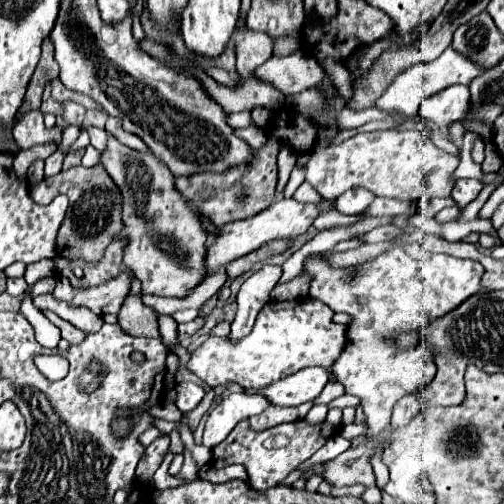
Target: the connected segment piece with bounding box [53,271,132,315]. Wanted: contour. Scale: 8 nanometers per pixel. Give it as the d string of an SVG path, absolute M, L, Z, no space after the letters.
M128 271L116 275L114 279L98 287L74 287L68 281L68 277L58 277L53 295L56 299L66 301L74 307L88 307L96 315L118 313L124 297L130 291L130 281L132 275Z

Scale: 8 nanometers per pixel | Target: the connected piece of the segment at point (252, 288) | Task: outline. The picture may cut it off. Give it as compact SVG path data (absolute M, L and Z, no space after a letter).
M264 265L264 267L260 267L260 271L256 271L252 277L248 277L244 281L244 285L240 287L238 297L236 297L238 311L232 321L232 333L228 335L230 341L236 343L252 331L256 315L270 301L270 291L280 281L280 277L282 277L280 267Z

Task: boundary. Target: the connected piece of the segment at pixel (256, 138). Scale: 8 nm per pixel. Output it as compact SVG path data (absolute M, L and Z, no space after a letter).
M256 127L237 129L236 135L245 140L253 149L263 147L267 140L267 134Z

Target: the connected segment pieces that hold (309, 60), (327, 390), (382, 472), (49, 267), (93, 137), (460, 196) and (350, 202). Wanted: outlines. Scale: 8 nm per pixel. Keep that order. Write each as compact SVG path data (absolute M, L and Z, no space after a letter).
M296 51L288 57L270 57L264 65L254 69L256 79L274 85L284 95L298 95L312 89L324 77L316 59L306 51Z
M328 381L328 385L322 389L322 393L314 399L314 403L324 403L328 405L332 399L340 397L344 393L344 387L340 383L334 383L334 381Z
M382 451L376 453L376 457L372 457L372 467L374 467L374 473L376 473L376 487L380 491L384 491L384 485L388 483L388 467L382 465L380 457L382 457Z
M44 259L44 261L38 261L38 263L32 263L26 267L26 283L32 287L36 281L44 279L44 277L54 277L56 275L56 265L52 259Z
M90 127L88 129L88 135L90 135L90 145L102 155L106 145L108 145L108 135L104 129L98 129L98 127Z
M458 179L452 189L452 197L456 201L456 207L462 211L470 201L476 199L476 195L480 193L482 187L484 185L478 179Z
M356 187L356 189L348 189L344 191L338 199L336 199L336 209L344 215L358 215L362 213L370 203L374 201L372 193L368 193L368 189L364 187Z

